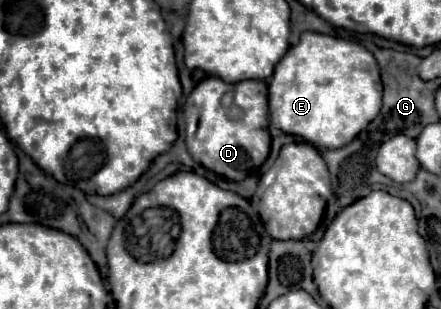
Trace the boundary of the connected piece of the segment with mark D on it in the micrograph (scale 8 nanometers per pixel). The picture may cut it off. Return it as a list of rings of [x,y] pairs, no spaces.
[[[206,77],[200,81],[187,98],[183,108],[186,121],[186,143],[193,159],[214,174],[242,181],[254,169],[258,169],[270,153],[270,133],[268,133],[268,87],[264,81],[244,81],[244,83],[224,83],[218,77]]]

